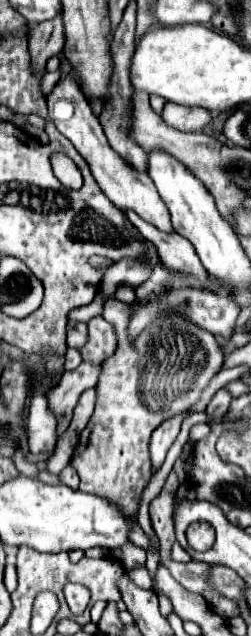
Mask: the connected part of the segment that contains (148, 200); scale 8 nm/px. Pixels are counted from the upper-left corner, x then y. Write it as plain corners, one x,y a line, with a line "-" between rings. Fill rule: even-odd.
64,76
54,90
48,94
48,116
56,124
56,128
74,144
74,148
80,152
80,156
90,166
90,172
94,180
98,182
100,190
116,204
120,210
134,210
138,216
154,224
156,228
164,232
172,232
172,224
168,220
168,210
164,208
164,202
160,200
156,188
152,186
152,180
146,172
138,172
132,164
128,164
118,152
114,152
104,136
104,130
94,116
88,100
84,100
84,94
80,92
80,86
72,76

